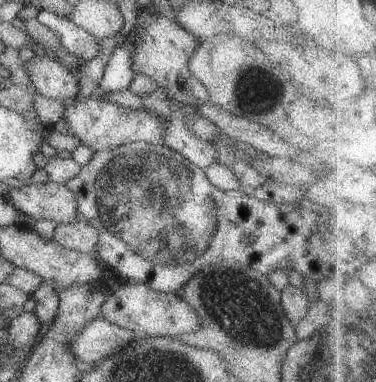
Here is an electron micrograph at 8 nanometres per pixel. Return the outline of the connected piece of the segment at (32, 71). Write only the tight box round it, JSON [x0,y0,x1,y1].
[22,54,78,102]

